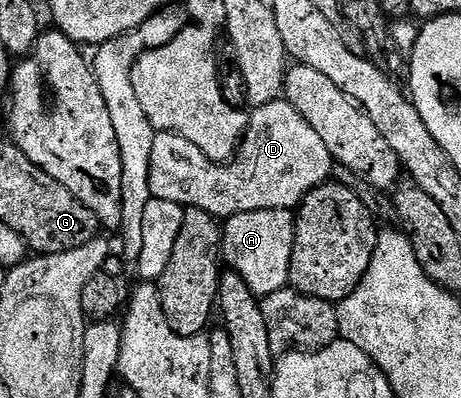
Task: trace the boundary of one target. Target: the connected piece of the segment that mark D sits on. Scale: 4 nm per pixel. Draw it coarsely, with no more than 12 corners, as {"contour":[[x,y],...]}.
{"contour":[[282,98],[216,164],[158,132],[154,200],[228,218],[296,209],[330,179],[323,138]]}

